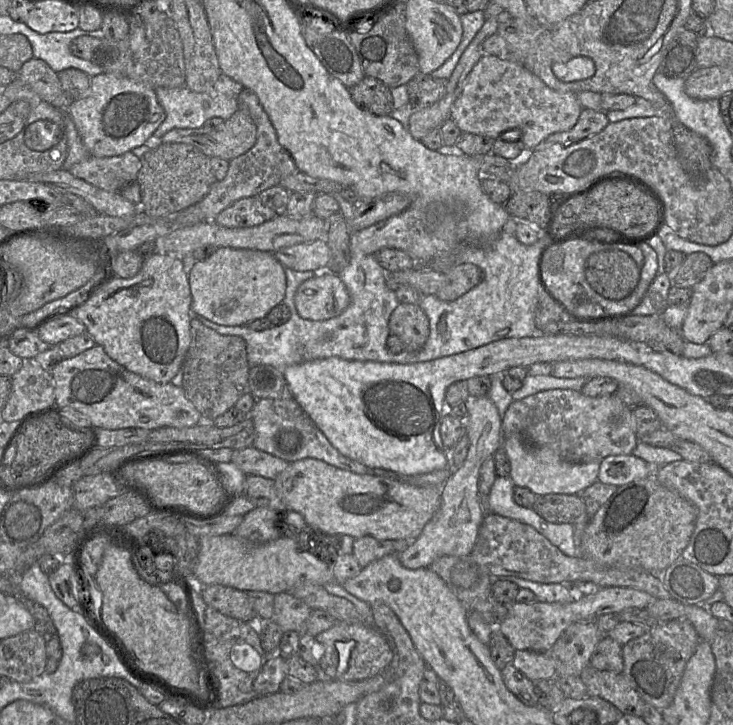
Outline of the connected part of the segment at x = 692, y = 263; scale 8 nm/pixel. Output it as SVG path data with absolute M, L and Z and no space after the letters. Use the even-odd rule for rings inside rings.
M702 252L687 254L681 265L667 272L671 286L689 289L698 283L713 266L714 262Z

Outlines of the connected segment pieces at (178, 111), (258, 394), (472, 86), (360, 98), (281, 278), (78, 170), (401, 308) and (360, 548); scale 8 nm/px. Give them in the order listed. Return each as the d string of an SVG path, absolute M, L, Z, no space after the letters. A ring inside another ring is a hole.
M221 74L214 86L208 92L197 93L187 86L179 88L156 88L156 95L163 107L166 117L152 136L152 141L160 140L167 132L174 128L200 128L213 117L229 119L238 110L238 96L244 86L225 74Z
M266 364L249 367L249 392L255 399L291 399L293 398L283 372Z
M483 55L452 105L451 119L461 132L487 136L494 141L505 130L520 129L523 145L533 149L548 136L570 130L577 123L582 107L576 95L551 89L514 60Z
M366 76L349 90L355 104L371 114L390 116L394 109L391 88L380 80Z
M218 247L208 258L195 262L192 269L188 273L188 279L192 295L192 308L194 312L216 324L224 326L239 326L246 324L252 320L267 316L268 312L272 308L283 302L286 291L285 267L275 258L274 253L267 251L260 251L256 249Z
M128 151L119 156L104 158L91 155L73 165L69 172L99 189L119 192L125 185L136 181L140 169L141 159Z
M400 303L392 312L388 327L389 335L397 336L402 341L406 352L421 350L430 334L428 318L418 304Z
M372 536L354 539L353 555L364 568L388 554L398 553L408 547L409 540L378 540Z

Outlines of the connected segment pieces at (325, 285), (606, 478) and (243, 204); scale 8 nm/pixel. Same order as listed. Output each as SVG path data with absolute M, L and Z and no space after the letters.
M318 273L296 290L294 303L300 317L324 321L342 314L350 305L349 292L338 274Z
M634 455L608 456L600 461L598 480L616 487L652 476L651 465Z
M247 197L224 209L215 223L227 228L242 228L260 225L276 217L276 213L264 206L258 197Z

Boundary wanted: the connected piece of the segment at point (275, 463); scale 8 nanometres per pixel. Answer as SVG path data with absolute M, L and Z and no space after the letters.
M255 447L234 450L231 462L246 476L255 475L268 479L275 479L290 464Z

